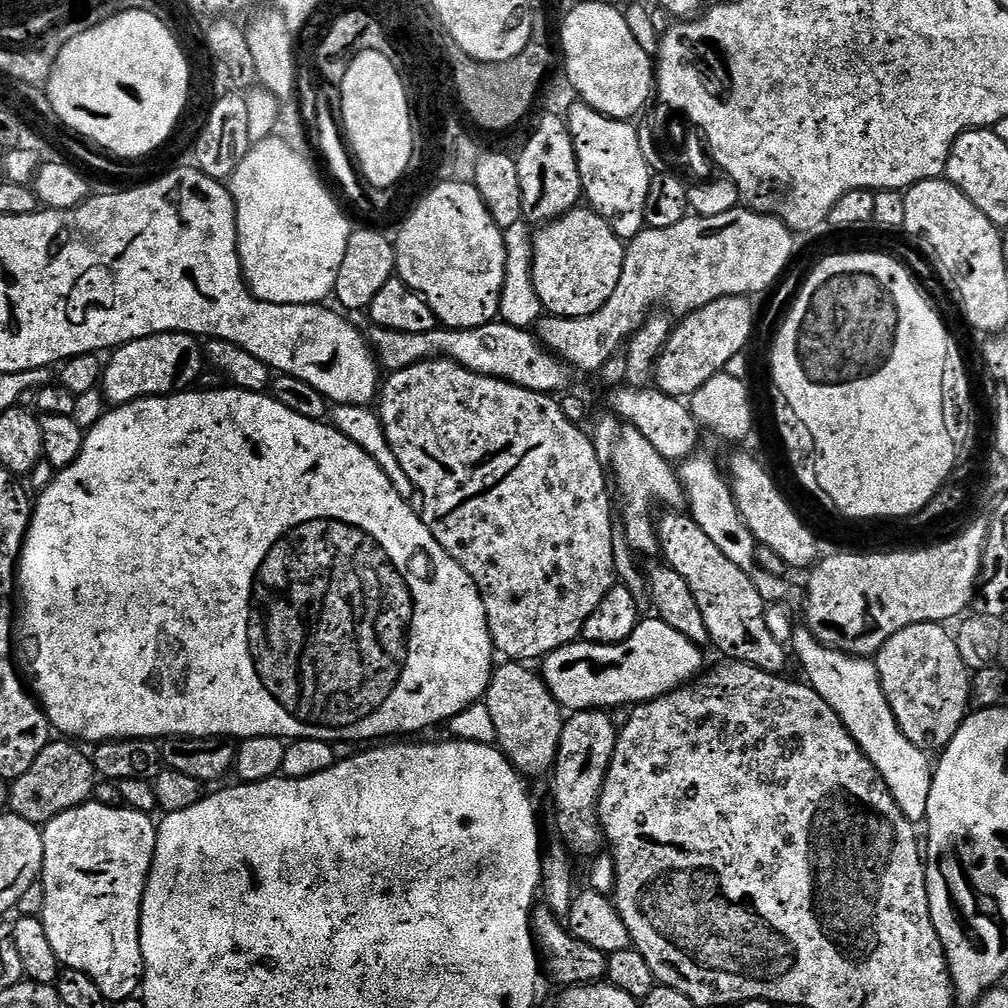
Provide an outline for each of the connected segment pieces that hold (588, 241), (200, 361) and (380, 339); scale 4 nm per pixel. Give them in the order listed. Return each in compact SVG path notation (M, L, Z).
M587 206L572 208L557 220L537 227L532 238L530 267L541 309L554 316L565 316L567 320L580 320L583 316L592 316L598 310L602 310L602 306L610 302L610 294L614 294L618 278L622 278L625 247L625 241L619 240L607 222Z
M159 332L138 338L120 345L109 356L112 357L104 364L99 389L112 406L144 400L148 396L171 396L174 392L191 389L200 371L206 368L201 341L189 332Z
M493 322L477 328L446 328L438 326L435 330L426 334L402 334L402 330L386 330L375 326L369 327L369 329L366 332L366 339L371 347L372 355L375 356L376 363L380 365L381 369L388 374L398 370L406 370L406 366L414 366L418 362L443 358L452 360L456 364L461 364L463 368L470 370L474 374L493 376L499 380L505 380L535 392L556 394L559 388L564 388L568 384L570 369L567 363L547 351L539 339L527 328L515 328L503 322Z

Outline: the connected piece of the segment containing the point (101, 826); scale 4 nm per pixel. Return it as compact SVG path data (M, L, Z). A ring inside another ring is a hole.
M89 802L58 814L50 823L43 825L44 833L44 871L42 883L45 888L45 906L42 919L46 926L46 938L50 938L50 946L54 946L54 954L58 954L61 965L65 969L81 972L92 979L94 986L101 991L108 1002L131 1000L141 991L144 978L144 959L140 945L140 907L144 901L144 891L148 885L148 875L152 873L152 859L156 849L157 821L149 813L139 812L127 806L115 808L112 804L96 804Z

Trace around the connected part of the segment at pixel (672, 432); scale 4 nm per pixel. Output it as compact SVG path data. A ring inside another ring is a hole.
M621 386L611 393L611 411L625 425L631 426L658 450L670 462L680 462L693 455L697 451L696 443L702 435L695 418L691 414L689 405L683 399L675 396L667 396L659 390L647 390L645 388L633 388Z

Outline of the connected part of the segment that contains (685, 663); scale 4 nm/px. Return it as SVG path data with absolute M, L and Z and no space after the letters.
M658 618L641 619L636 625L634 634L623 640L621 644L589 644L577 642L567 644L554 650L542 661L542 675L544 683L552 691L552 697L559 702L564 710L613 710L619 704L635 706L646 704L649 700L656 700L668 692L674 692L685 682L692 682L701 675L700 667L704 664L701 645L690 642L674 626L666 626Z

